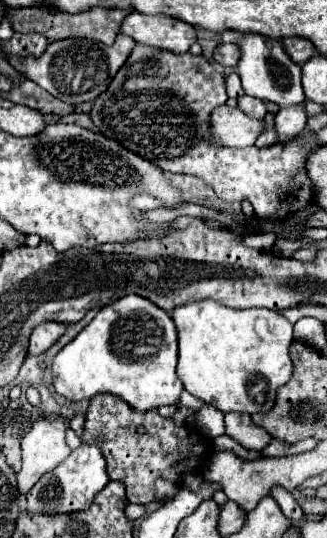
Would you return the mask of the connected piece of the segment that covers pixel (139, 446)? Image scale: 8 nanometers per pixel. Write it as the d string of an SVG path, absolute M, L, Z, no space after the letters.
M110 393L90 399L80 439L102 451L110 479L124 483L130 503L158 501L154 485L158 477L182 485L180 475L190 471L202 473L208 461L206 453L210 451L210 441L188 423L176 425L172 417L162 417L156 409L136 411L124 399Z

